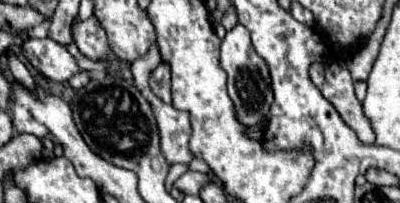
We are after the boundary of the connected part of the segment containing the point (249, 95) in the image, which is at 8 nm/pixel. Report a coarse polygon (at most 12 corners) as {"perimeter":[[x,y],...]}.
{"perimeter":[[241,23],[221,43],[229,97],[253,127],[273,103],[267,63]]}

